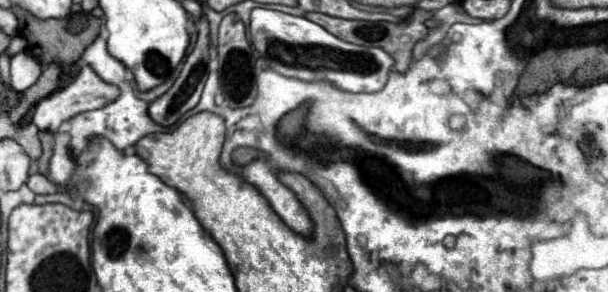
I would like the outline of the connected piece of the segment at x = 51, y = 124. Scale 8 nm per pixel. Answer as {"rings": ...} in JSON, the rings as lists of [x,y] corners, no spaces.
{"rings":[[[85,64],[85,66],[79,70],[79,74],[73,78],[71,84],[67,84],[67,86],[61,88],[61,90],[57,90],[55,94],[43,98],[43,100],[35,106],[35,110],[33,110],[33,124],[37,124],[39,130],[57,132],[59,126],[61,126],[65,120],[71,120],[75,114],[103,108],[103,106],[107,106],[107,102],[115,102],[115,98],[119,98],[119,88],[113,86],[113,84],[103,82],[103,80],[93,72],[93,68]]]}

